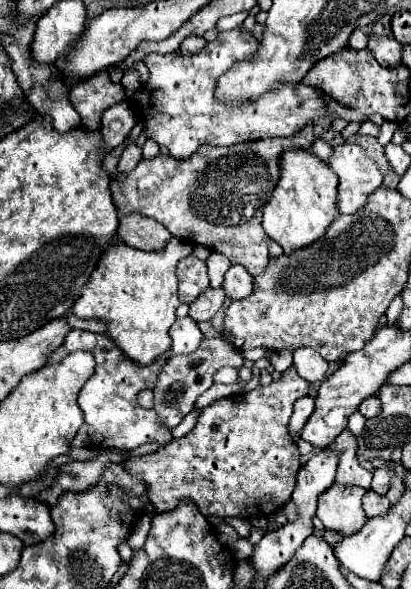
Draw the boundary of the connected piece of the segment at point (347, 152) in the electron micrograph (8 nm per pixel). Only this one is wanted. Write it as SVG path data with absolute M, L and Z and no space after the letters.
M339 145L329 163L339 177L339 213L359 211L367 195L381 187L383 175L379 167L365 155L359 145Z

